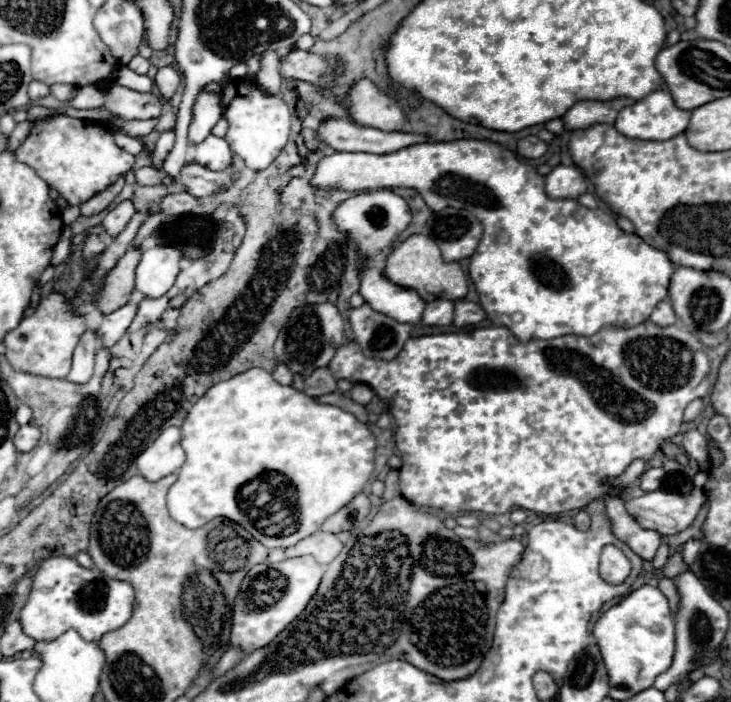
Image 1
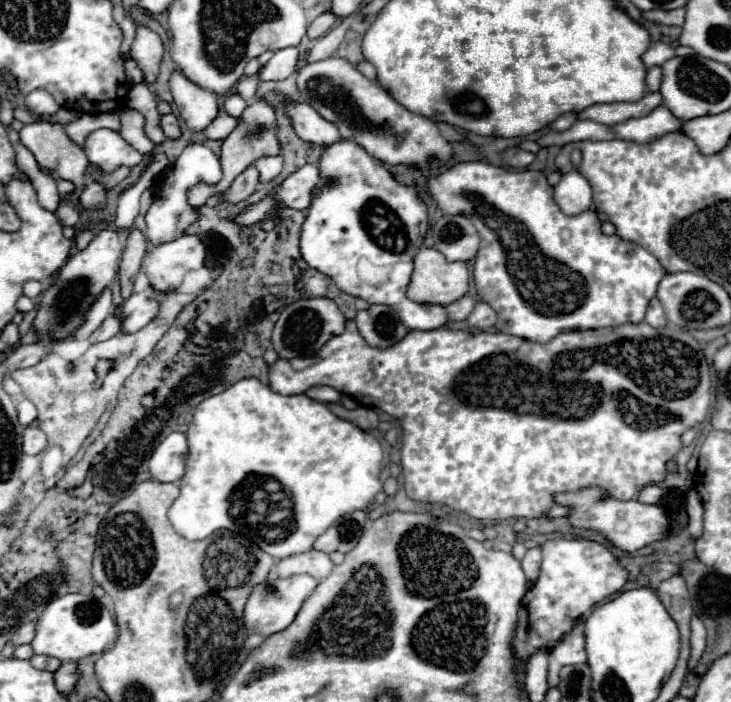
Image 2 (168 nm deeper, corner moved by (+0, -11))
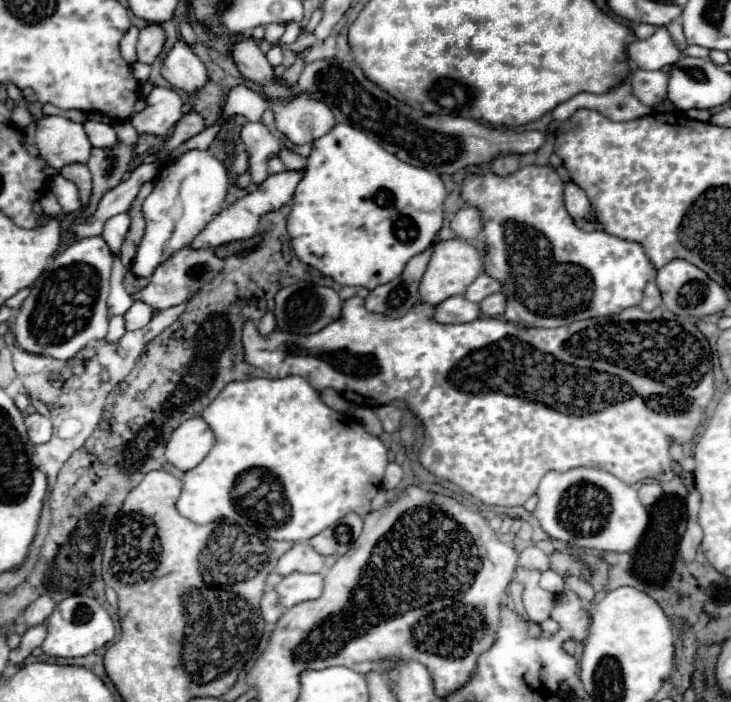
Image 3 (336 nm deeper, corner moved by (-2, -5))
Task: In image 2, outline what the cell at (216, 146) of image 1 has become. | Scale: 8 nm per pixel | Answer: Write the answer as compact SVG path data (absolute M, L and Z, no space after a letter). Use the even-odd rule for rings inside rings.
M193 143L193 145L185 147L185 151L175 161L169 175L165 173L159 179L159 185L155 187L155 201L145 215L145 223L147 223L145 235L149 237L149 241L153 245L161 245L161 243L167 243L171 239L181 237L185 227L195 221L193 219L195 209L189 207L189 205L183 205L183 195L187 193L189 187L193 187L197 183L217 183L217 181L221 181L221 161L219 161L219 157L209 147L205 147L203 143Z

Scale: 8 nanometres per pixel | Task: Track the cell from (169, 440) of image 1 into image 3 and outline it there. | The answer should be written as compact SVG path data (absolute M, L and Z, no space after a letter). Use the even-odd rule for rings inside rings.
M193 417L173 431L169 445L165 449L165 457L177 469L189 471L205 459L213 443L215 443L215 437L209 425L205 423L205 419Z

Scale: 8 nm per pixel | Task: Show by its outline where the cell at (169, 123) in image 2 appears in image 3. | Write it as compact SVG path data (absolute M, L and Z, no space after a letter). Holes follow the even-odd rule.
M191 111L191 113L183 115L183 117L181 117L181 121L177 123L177 127L175 127L173 135L169 137L167 145L157 152L157 157L161 157L161 159L163 159L167 153L177 149L181 143L183 143L183 141L187 141L189 137L193 137L193 135L201 133L205 127L207 127L207 125L205 125L205 119L203 119L199 113Z

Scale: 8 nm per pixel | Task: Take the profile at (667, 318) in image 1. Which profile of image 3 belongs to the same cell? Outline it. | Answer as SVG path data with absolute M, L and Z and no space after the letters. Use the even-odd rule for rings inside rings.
M649 281L647 287L643 289L643 299L641 299L639 307L645 309L645 311L649 311L649 309L655 309L659 305L661 305L661 293L659 293L655 281Z

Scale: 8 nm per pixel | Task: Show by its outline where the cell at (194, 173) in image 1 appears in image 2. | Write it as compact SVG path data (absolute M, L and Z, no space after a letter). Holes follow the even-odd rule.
M249 165L241 175L235 177L231 187L221 193L221 201L223 203L239 203L239 201L247 199L255 191L257 183L259 183L259 173L255 171L253 165Z

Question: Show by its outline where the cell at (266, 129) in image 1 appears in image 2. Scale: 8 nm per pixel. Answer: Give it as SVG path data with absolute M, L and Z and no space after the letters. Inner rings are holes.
M275 155L275 157L261 157L253 163L259 171L259 181L261 183L269 183L271 179L275 179L281 169L283 169L283 155Z

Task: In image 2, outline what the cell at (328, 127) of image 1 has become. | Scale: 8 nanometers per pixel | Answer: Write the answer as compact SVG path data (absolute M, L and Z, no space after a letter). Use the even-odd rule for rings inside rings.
M305 103L287 105L287 115L293 121L295 133L311 145L317 145L317 147L325 149L333 143L343 141L339 129L331 121L323 119L313 107L307 107Z

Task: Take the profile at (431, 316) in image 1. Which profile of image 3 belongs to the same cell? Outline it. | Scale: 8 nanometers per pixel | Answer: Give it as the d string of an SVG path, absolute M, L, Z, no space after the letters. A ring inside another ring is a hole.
M481 273L471 285L469 285L469 289L467 289L467 293L465 293L465 297L469 299L469 301L483 301L487 295L493 295L493 293L499 293L503 289L503 285L501 285L501 281L497 281L497 279L493 279L493 277L489 277L487 273Z

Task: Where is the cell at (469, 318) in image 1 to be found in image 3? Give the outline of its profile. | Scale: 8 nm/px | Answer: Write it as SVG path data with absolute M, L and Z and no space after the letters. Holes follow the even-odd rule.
M495 293L495 295L485 297L485 301L481 301L481 309L485 317L501 317L505 307L507 307L505 293Z

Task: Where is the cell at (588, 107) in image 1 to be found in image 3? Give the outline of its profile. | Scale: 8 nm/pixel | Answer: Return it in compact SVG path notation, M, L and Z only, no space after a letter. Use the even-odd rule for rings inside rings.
M637 69L633 73L633 93L647 107L655 107L667 97L667 83L669 75L663 71Z

